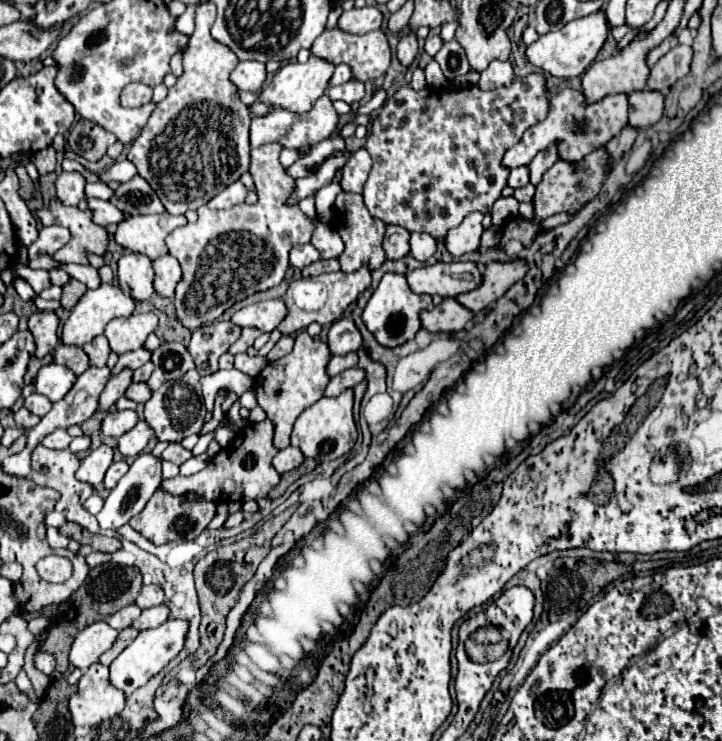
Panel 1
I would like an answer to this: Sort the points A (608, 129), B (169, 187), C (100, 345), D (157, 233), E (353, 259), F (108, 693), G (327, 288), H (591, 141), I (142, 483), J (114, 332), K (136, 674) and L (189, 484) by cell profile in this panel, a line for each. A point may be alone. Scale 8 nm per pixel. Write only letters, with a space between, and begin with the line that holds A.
A H
B
C
D
E
F
G
I
J
K
L

